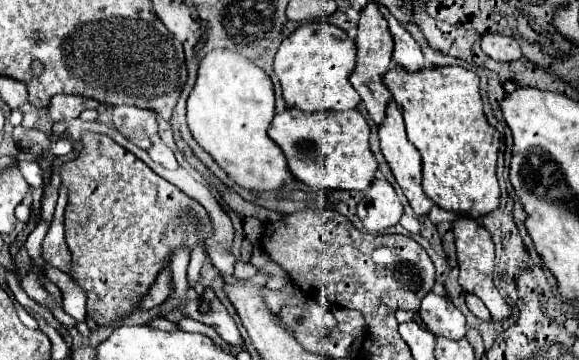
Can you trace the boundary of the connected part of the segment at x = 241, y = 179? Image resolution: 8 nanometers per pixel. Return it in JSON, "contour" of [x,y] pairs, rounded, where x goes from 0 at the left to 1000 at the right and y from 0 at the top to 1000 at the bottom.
{"contour":[[[368,136],[347,164],[337,242],[323,275],[326,364],[375,458],[423,525],[475,531],[503,492],[485,414],[461,381],[472,319],[472,231],[451,186],[396,136]]]}

